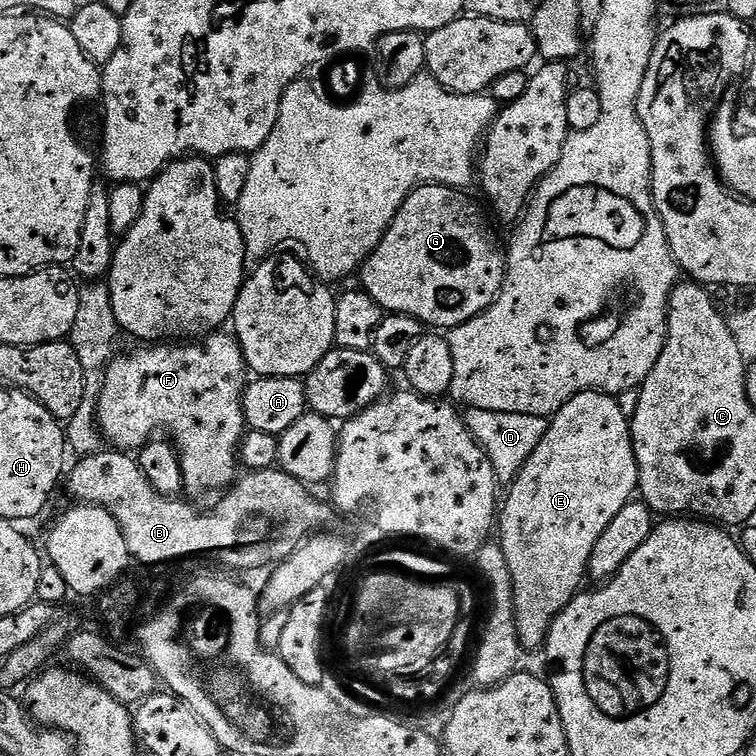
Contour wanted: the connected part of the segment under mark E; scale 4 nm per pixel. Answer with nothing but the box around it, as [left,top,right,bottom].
[498,390,640,649]

